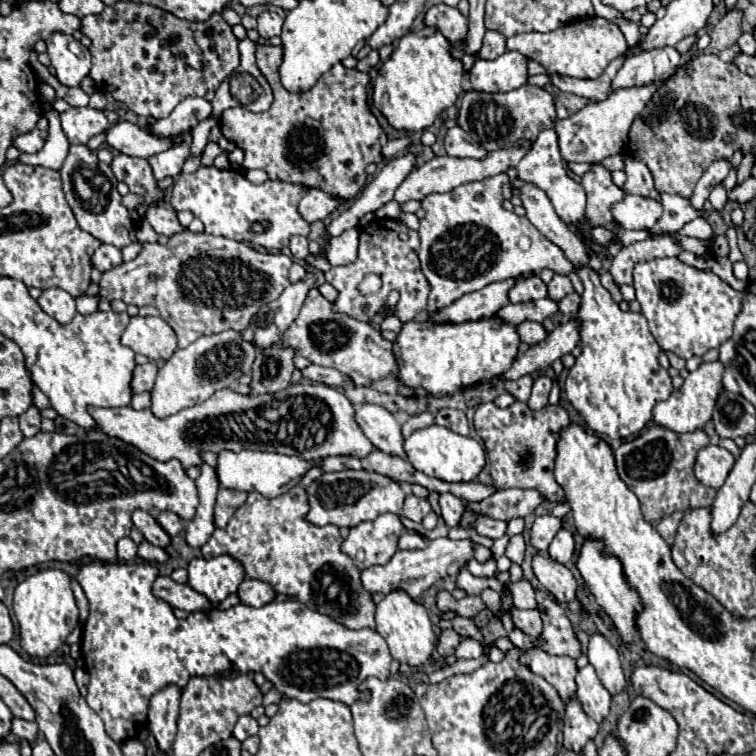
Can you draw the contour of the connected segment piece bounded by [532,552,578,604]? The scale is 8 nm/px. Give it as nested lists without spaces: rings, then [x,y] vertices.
[[[536,552],[532,560],[532,570],[540,584],[562,604],[576,598],[576,578],[574,574],[564,566],[558,564],[554,558],[550,558],[546,552]]]

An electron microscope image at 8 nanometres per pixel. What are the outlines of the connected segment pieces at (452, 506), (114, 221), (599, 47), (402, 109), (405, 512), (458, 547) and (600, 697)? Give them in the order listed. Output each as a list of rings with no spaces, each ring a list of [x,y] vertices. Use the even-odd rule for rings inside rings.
[[[442,494],[440,496],[440,508],[442,508],[442,518],[448,528],[458,526],[458,520],[462,520],[462,508],[464,502],[452,494]]]
[[[70,146],[70,152],[60,168],[64,196],[76,216],[76,222],[82,230],[90,232],[104,244],[112,244],[124,248],[136,240],[134,224],[128,216],[128,210],[120,202],[120,194],[116,190],[118,180],[114,178],[108,164],[96,158],[96,152],[88,150],[88,146]]]
[[[586,18],[578,20],[574,24],[566,24],[554,32],[528,32],[518,34],[506,40],[508,50],[516,50],[524,54],[526,58],[542,64],[548,74],[560,74],[560,76],[572,76],[572,78],[598,78],[610,60],[618,58],[620,54],[626,54],[628,46],[624,40],[624,34],[614,22],[608,22],[604,18]]]
[[[424,26],[406,34],[398,50],[380,66],[380,78],[374,82],[374,106],[388,118],[396,130],[418,132],[432,126],[436,116],[450,108],[462,92],[464,66],[450,52],[452,44],[438,28]]]
[[[414,494],[406,496],[406,500],[404,500],[404,508],[402,508],[402,516],[410,518],[412,522],[422,522],[422,518],[424,518],[426,514],[430,514],[430,512],[432,512],[432,508],[430,508],[428,500],[424,500],[424,498],[416,498]]]
[[[436,538],[430,540],[430,544],[424,550],[414,550],[414,552],[406,552],[406,550],[398,550],[392,560],[384,566],[370,566],[366,570],[362,570],[362,586],[368,592],[382,592],[388,594],[394,588],[402,588],[406,590],[410,596],[418,598],[422,596],[424,590],[428,590],[430,586],[434,586],[440,578],[444,576],[454,576],[462,570],[462,566],[466,566],[470,570],[472,576],[484,576],[484,578],[496,578],[498,568],[496,568],[496,560],[490,556],[486,562],[478,562],[474,560],[474,542],[472,540],[450,540],[450,538]]]
[[[592,664],[584,666],[578,670],[578,676],[576,676],[576,684],[578,684],[578,700],[584,708],[584,712],[594,718],[596,722],[602,722],[608,712],[610,712],[610,692],[602,686],[602,682],[598,680],[598,674],[594,670]]]

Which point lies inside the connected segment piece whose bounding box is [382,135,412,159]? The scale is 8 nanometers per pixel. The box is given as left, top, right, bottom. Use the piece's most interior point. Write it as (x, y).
(395, 146)

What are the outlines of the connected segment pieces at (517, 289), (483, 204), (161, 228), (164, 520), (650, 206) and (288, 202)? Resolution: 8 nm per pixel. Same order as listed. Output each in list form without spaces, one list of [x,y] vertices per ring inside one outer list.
[[[532,276],[532,278],[524,278],[518,280],[516,286],[510,290],[510,302],[530,302],[530,300],[538,300],[538,298],[546,298],[548,288],[546,284],[540,280],[540,276]]]
[[[506,173],[470,182],[446,194],[430,194],[422,200],[426,216],[420,220],[420,264],[432,286],[426,314],[450,306],[460,296],[480,290],[504,278],[518,278],[526,272],[544,268],[556,274],[572,274],[578,268],[566,260],[562,248],[546,240],[526,216],[516,216],[502,208],[502,185],[510,178]]]
[[[150,206],[146,210],[146,220],[158,234],[164,234],[164,236],[174,236],[184,230],[184,226],[176,218],[176,212],[166,206]]]
[[[160,512],[156,522],[170,534],[170,536],[176,536],[182,528],[184,528],[184,522],[180,516],[176,516],[174,512]]]
[[[628,194],[622,202],[614,204],[612,214],[626,230],[646,230],[652,228],[654,222],[662,216],[662,204],[652,198]]]
[[[202,166],[192,174],[182,172],[172,190],[172,206],[174,210],[190,210],[196,218],[204,222],[204,230],[214,236],[224,236],[232,238],[238,242],[250,242],[250,244],[260,244],[266,250],[282,250],[290,244],[290,236],[308,236],[310,234],[310,224],[298,216],[298,200],[306,196],[308,188],[302,184],[290,184],[282,180],[266,180],[264,184],[252,184],[242,172],[238,170],[218,170],[216,166]]]

